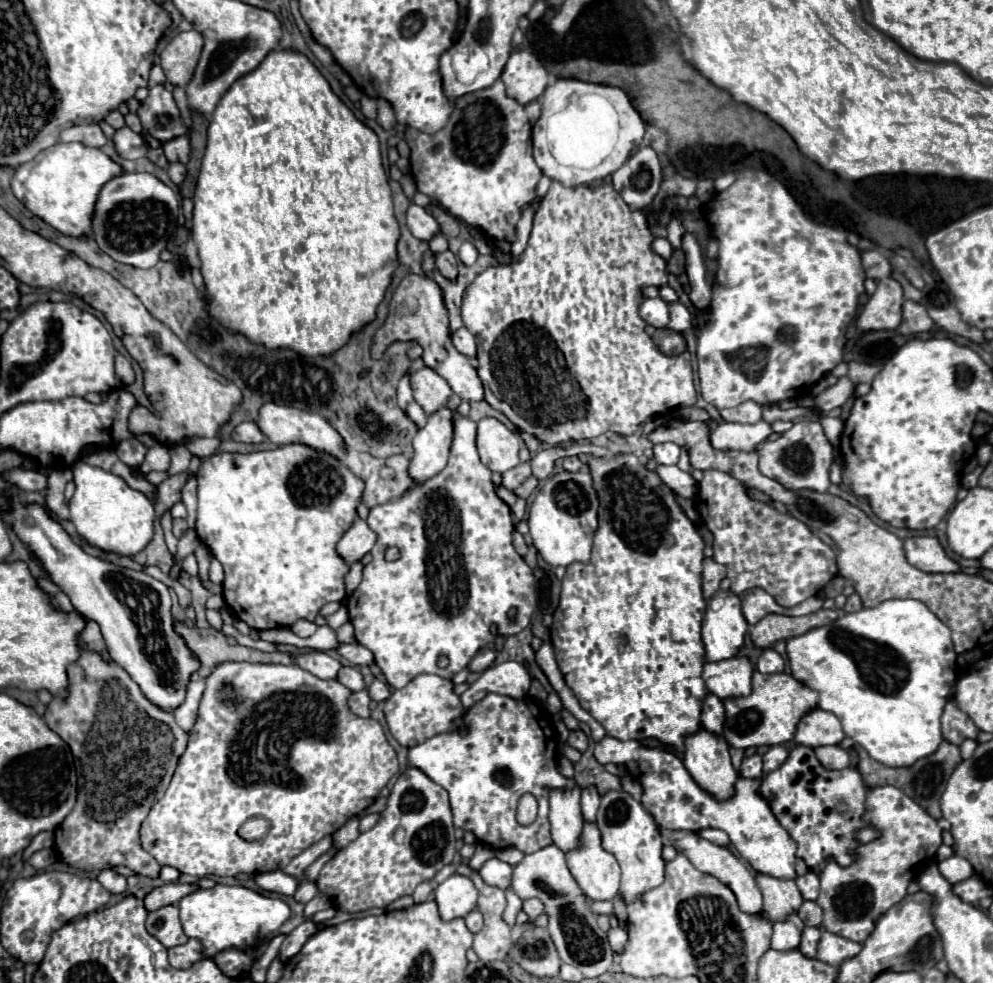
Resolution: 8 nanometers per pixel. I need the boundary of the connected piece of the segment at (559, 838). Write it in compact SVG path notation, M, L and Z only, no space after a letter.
M580 786L566 790L550 790L550 836L562 852L578 846L578 836L582 832L582 812L580 812Z

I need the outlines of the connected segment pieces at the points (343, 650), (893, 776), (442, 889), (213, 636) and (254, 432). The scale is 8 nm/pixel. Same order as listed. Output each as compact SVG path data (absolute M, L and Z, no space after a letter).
M338 644L336 646L336 652L340 656L344 656L350 664L364 664L364 666L370 666L374 662L374 656L368 648L360 646L360 644Z
M944 740L934 754L930 754L930 756L926 756L926 758L918 760L916 764L906 766L906 768L888 768L884 764L872 760L866 754L864 748L856 748L856 752L858 752L858 758L860 758L858 760L858 772L860 772L860 776L862 776L862 780L864 780L866 786L870 786L870 788L874 788L874 786L888 786L888 784L890 786L896 786L906 796L910 796L916 804L920 804L932 818L936 818L936 820L942 818L942 812L940 812L940 796L942 796L942 792L946 788L946 780L950 778L950 772L962 762L958 746L954 746L954 744L950 744L950 742Z
M452 874L434 890L442 920L464 918L470 910L474 910L478 900L478 890L468 876Z
M180 622L174 624L178 628L178 634L182 634L186 638L186 642L190 644L190 650L202 660L202 668L193 674L190 678L188 688L190 684L196 684L196 692L200 694L200 700L205 689L205 680L212 674L212 670L222 664L222 662L262 662L262 664L292 664L294 658L290 654L284 654L284 652L260 652L260 650L254 650L254 648L246 648L246 646L230 646L226 642L226 636L214 628L188 628Z
M240 422L234 432L232 432L232 438L238 440L238 442L252 442L252 444L258 444L264 440L260 428L254 424L254 422Z

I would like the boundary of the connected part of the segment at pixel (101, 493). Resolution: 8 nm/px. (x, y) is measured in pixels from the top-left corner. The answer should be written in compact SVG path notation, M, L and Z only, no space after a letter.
M76 462L72 466L76 492L68 502L70 520L76 526L78 534L92 546L116 552L122 556L134 556L154 536L154 506L142 492L134 492L120 476L106 472L102 468L90 466L86 462Z

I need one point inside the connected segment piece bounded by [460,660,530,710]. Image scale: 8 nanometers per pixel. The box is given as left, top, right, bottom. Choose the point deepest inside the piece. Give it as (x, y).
(509, 678)

